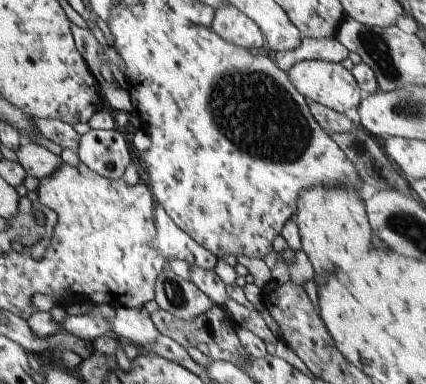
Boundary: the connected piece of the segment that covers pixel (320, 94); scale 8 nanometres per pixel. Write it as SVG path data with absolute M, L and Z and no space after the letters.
M304 60L296 62L292 68L286 70L292 86L304 96L307 101L318 102L322 106L328 106L330 110L338 113L346 110L356 110L361 103L361 88L352 76L352 73L343 68L339 63L322 60Z

